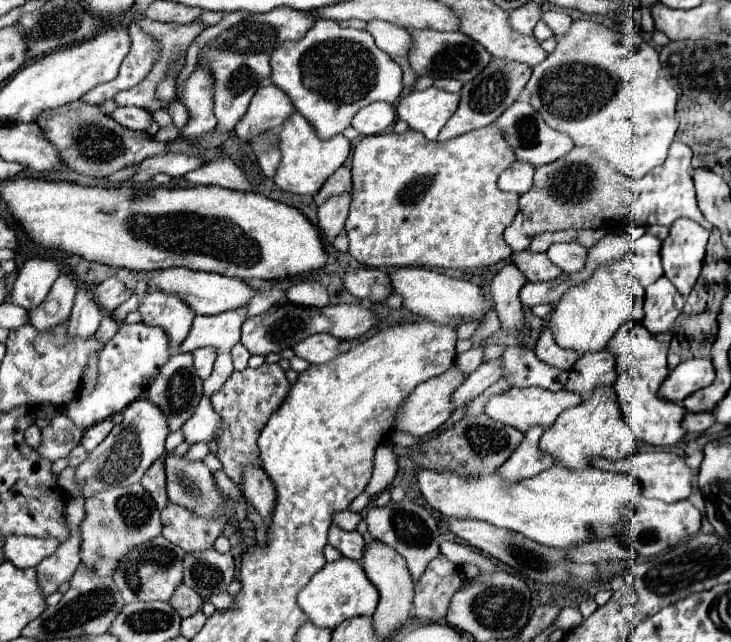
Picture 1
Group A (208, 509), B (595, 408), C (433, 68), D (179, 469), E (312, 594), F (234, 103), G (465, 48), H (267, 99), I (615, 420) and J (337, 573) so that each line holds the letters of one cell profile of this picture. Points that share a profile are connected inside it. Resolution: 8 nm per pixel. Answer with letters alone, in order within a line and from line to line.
A D
B I
C G
E J
F
H

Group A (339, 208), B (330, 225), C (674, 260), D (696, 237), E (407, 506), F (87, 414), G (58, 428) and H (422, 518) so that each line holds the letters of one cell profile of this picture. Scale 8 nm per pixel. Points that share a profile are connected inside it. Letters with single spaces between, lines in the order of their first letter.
A B
C D
E H
F
G

